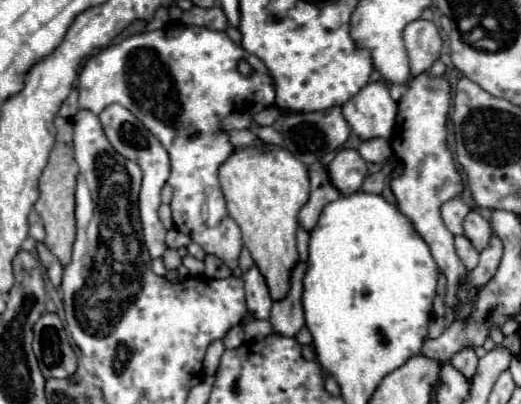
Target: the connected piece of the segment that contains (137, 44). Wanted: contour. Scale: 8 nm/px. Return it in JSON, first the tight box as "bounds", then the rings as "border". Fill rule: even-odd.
{"bounds":[78,23,276,269],"border":[[[170,23],[164,29],[144,31],[124,39],[118,45],[106,47],[92,55],[78,75],[78,107],[100,115],[100,111],[112,103],[120,103],[132,115],[136,115],[156,139],[164,145],[170,155],[170,179],[174,189],[172,195],[172,217],[178,231],[192,237],[206,253],[220,257],[230,269],[238,267],[238,255],[242,251],[242,235],[236,221],[228,215],[226,201],[218,183],[218,167],[234,153],[228,133],[220,127],[222,119],[234,111],[244,111],[246,107],[260,103],[272,107],[276,99],[274,81],[266,65],[256,57],[236,45],[224,31],[210,31],[206,27],[192,27],[186,23]],[[238,59],[246,59],[254,73],[244,77],[238,73]]]}

